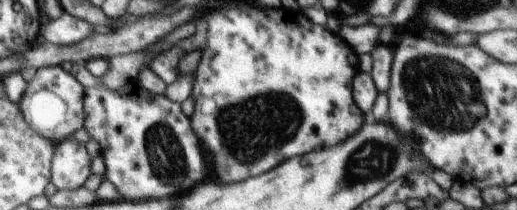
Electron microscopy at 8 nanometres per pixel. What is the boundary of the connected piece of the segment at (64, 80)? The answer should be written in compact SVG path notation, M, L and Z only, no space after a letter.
M48 66L38 70L36 77L29 81L28 91L20 103L24 117L38 133L51 138L58 145L73 137L87 124L87 88L66 71L63 66Z

